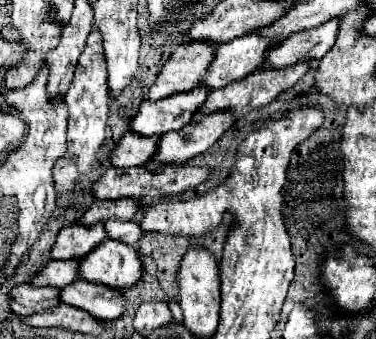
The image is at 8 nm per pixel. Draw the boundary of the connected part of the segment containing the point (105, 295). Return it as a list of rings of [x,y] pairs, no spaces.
[[[77,280],[71,286],[65,286],[61,290],[61,302],[75,308],[79,306],[81,310],[87,310],[95,318],[103,320],[115,320],[125,312],[123,292],[87,280]]]

